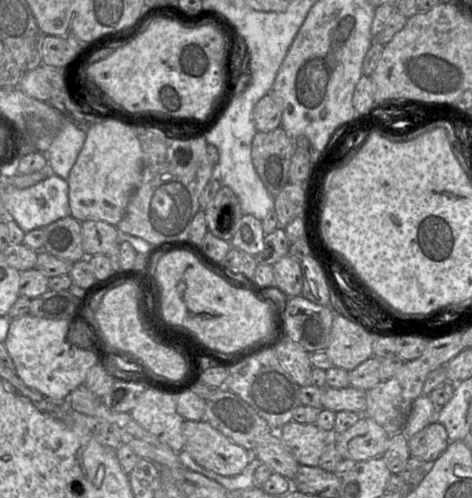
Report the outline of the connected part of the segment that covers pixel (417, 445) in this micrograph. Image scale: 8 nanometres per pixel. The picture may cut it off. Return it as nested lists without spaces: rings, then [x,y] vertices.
[[[433,421],[408,438],[410,457],[432,464],[447,449],[449,443],[445,427],[437,421]]]

